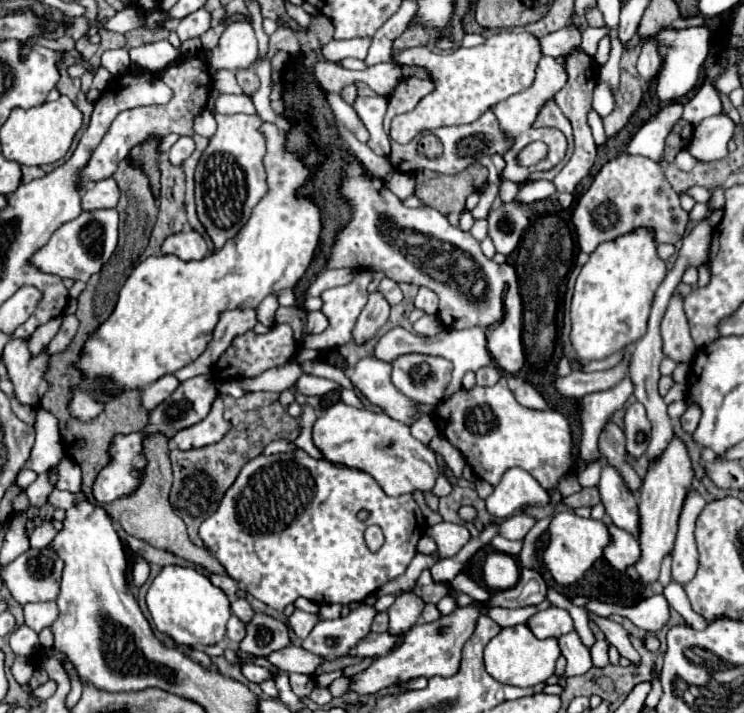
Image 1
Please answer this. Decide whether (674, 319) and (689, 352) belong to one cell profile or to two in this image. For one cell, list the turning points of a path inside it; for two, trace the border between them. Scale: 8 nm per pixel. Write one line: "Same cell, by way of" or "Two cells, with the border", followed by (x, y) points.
Same cell, by way of (683, 336)

